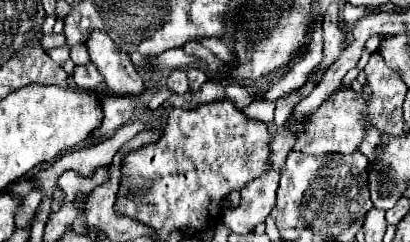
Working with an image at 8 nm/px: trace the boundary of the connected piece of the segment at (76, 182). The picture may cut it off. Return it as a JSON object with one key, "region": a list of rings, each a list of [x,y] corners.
{"region":[[[100,167],[92,177],[82,177],[76,171],[64,171],[62,177],[58,179],[58,189],[64,193],[64,203],[72,203],[78,191],[90,193],[96,185],[102,185],[110,177],[108,167]]]}

